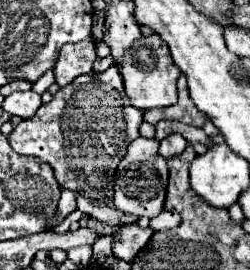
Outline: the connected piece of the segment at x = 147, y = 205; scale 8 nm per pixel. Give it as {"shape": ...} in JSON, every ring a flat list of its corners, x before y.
{"shape":[[138,137,130,143,126,157,120,161,114,175,114,207,122,213,130,213,136,217,156,217,162,213,164,195,168,183,168,167,166,159,158,155,158,141]]}

